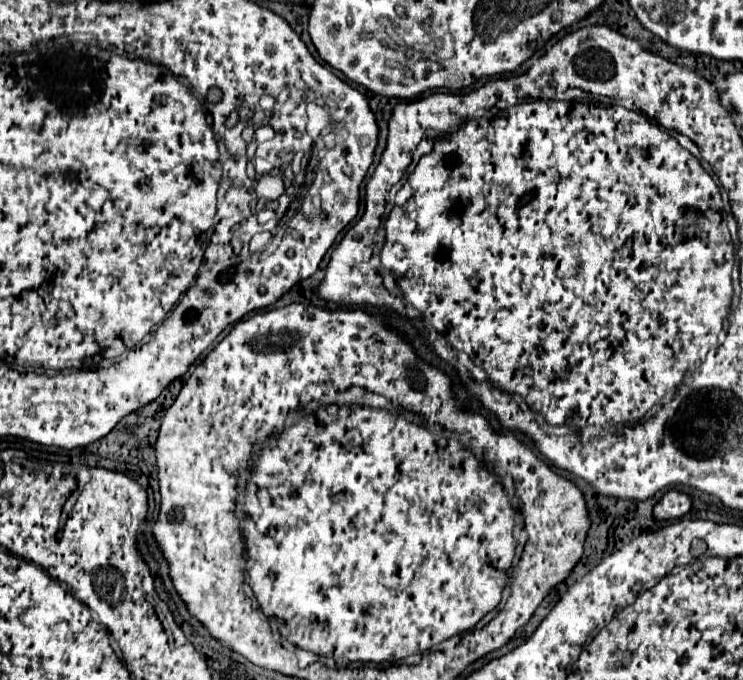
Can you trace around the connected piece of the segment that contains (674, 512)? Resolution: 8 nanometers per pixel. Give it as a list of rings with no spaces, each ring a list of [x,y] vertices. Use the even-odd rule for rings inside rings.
[[[669,490],[655,504],[653,516],[655,516],[655,520],[673,520],[673,518],[681,518],[689,510],[691,510],[691,498],[687,494],[683,494],[683,492]]]

